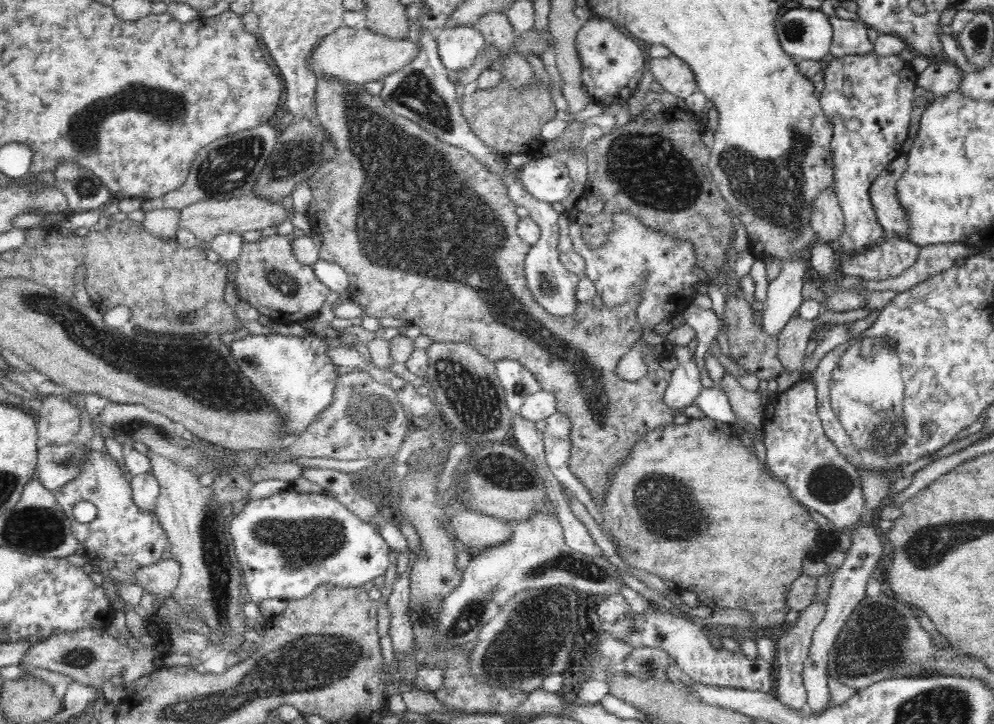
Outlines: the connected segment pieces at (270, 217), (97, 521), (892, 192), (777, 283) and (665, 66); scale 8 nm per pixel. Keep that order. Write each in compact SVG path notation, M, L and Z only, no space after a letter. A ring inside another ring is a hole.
M248 194L230 200L199 200L181 208L180 222L178 222L178 230L186 229L194 234L200 244L205 246L215 237L222 233L238 233L243 234L248 230L264 230L271 224L278 224L286 220L286 209L280 203L273 203L256 197L254 194Z
M90 451L87 452L88 460L84 462L84 472L82 476L76 482L67 484L64 489L55 493L58 504L65 510L67 518L72 521L73 533L85 548L85 552L89 557L90 564L98 566L105 576L105 582L103 587L105 588L105 594L111 602L114 602L116 594L118 594L118 584L114 583L110 578L116 578L118 582L131 582L132 572L140 566L148 566L158 562L162 559L162 553L168 547L168 539L164 534L164 529L158 523L158 517L154 515L154 512L142 513L138 506L134 505L132 501L131 480L129 474L122 474L122 470L118 468L116 462L108 456L103 456L99 452ZM88 500L92 502L97 508L97 514L94 520L88 523L80 523L74 515L72 515L72 509L78 502Z
M907 154L896 157L873 182L870 198L879 223L888 235L898 234L908 240L911 235L909 216L900 204L897 184L908 168Z
M788 259L783 263L779 276L769 283L767 299L763 310L763 332L779 338L786 324L798 313L802 304L802 278L810 261L804 259Z
M680 57L649 58L648 69L652 73L652 80L664 87L664 90L685 100L694 90L697 90L696 79L690 66Z

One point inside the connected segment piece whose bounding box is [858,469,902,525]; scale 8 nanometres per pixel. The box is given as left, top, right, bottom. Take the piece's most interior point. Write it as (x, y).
(875, 486)

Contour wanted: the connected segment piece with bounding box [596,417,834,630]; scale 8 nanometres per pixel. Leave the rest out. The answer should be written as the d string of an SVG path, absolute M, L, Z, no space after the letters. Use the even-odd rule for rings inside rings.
M706 417L689 419L688 423L683 425L666 422L662 426L656 426L652 431L642 434L642 438L636 440L628 452L626 459L623 459L608 473L610 482L604 488L604 498L602 498L602 502L596 502L597 509L601 514L602 523L598 523L601 532L612 542L615 551L624 562L636 569L652 573L666 582L671 580L678 588L686 588L686 590L696 593L699 606L709 612L726 608L746 609L752 614L757 630L783 626L784 618L789 611L786 605L786 594L788 594L792 582L803 572L802 560L806 556L819 558L821 553L825 553L828 548L834 548L834 536L819 528L806 506L802 507L797 500L792 499L790 489L784 481L780 481L777 477L770 477L768 470L758 462L755 452L748 451L748 448L744 446L732 424L714 421Z

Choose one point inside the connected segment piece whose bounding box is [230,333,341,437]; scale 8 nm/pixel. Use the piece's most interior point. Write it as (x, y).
(294, 374)

